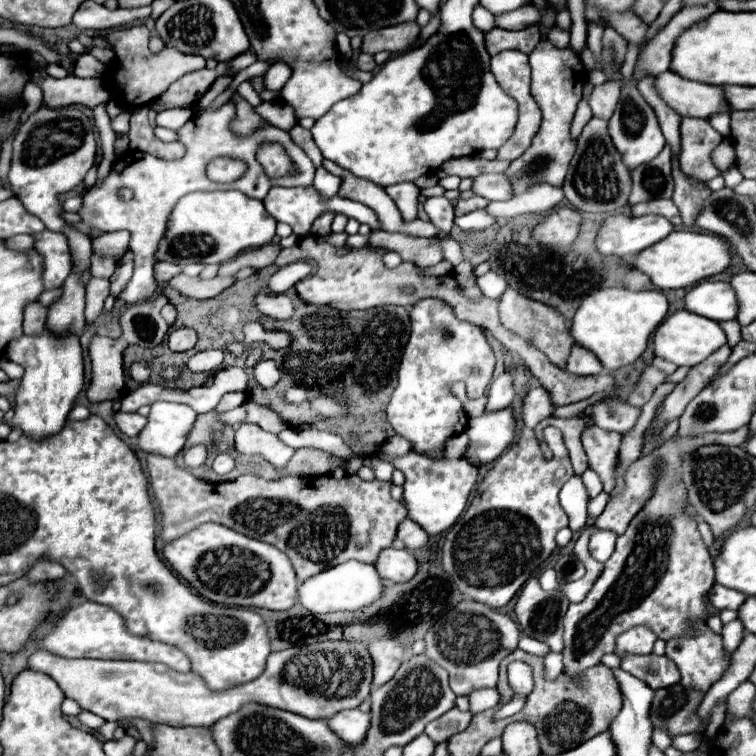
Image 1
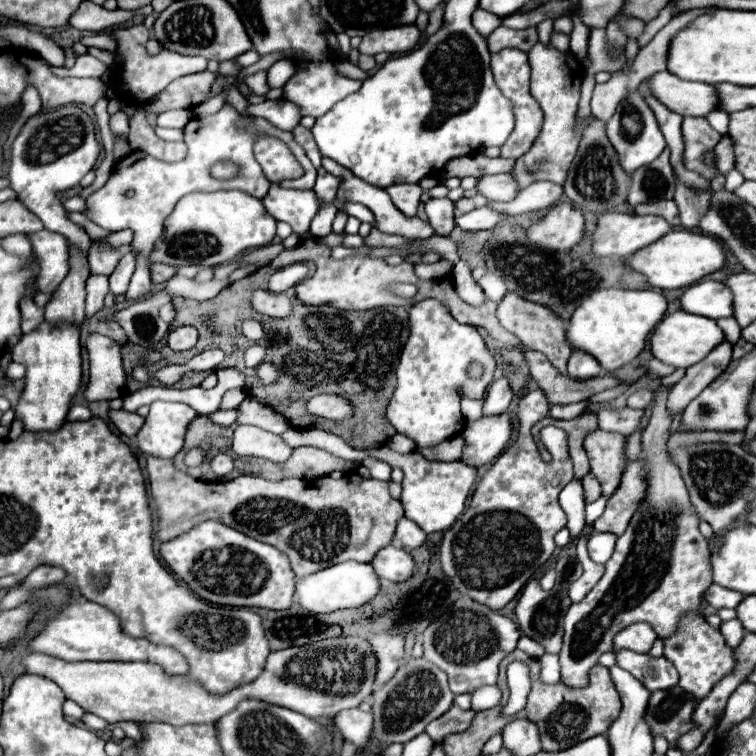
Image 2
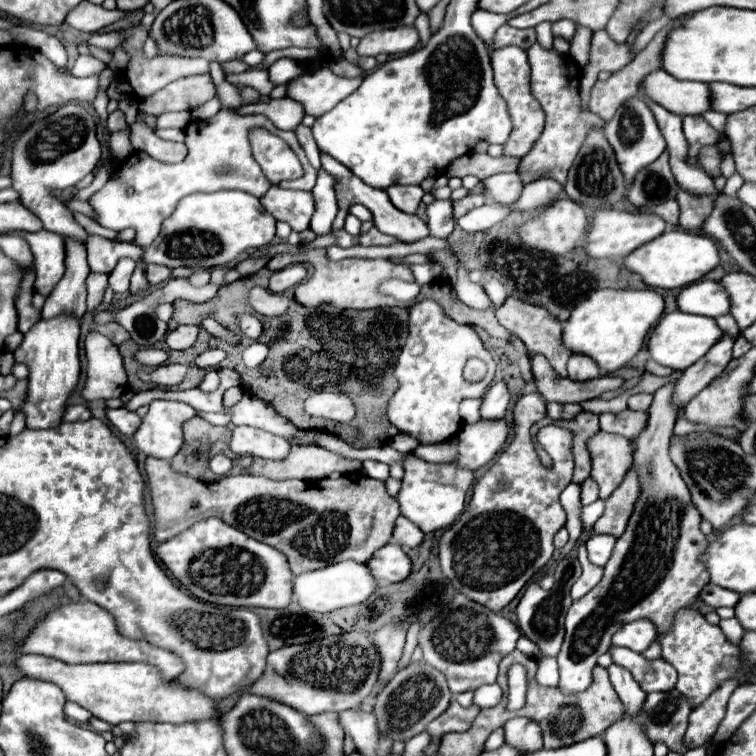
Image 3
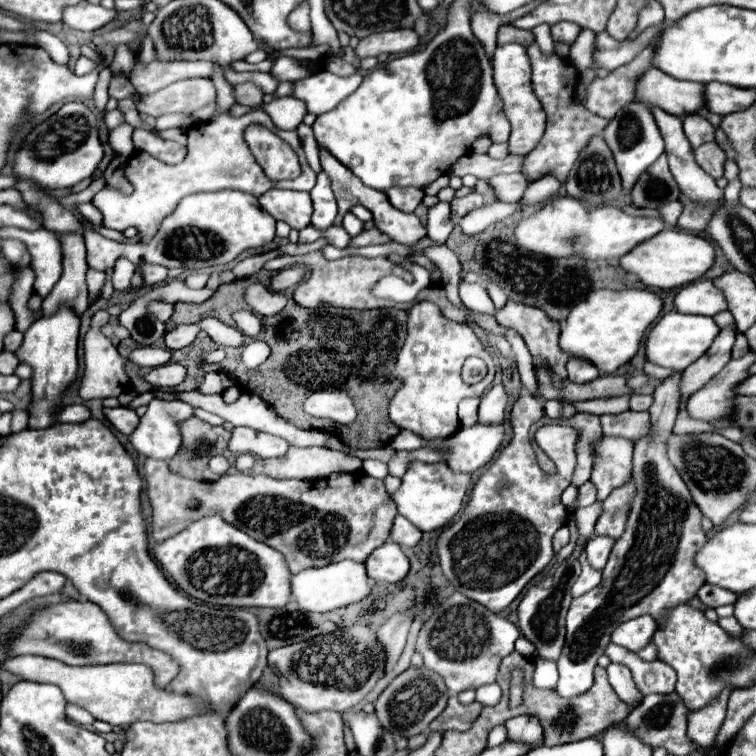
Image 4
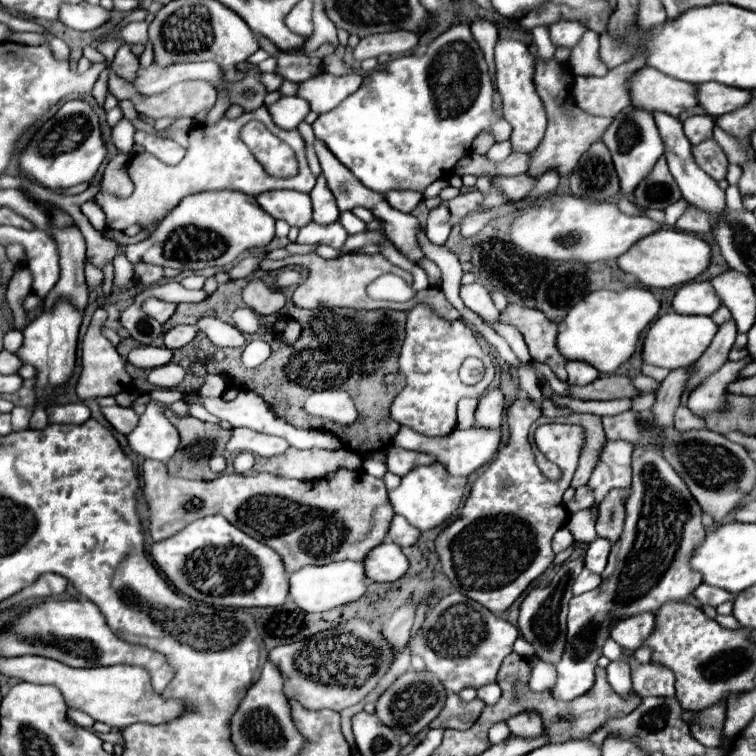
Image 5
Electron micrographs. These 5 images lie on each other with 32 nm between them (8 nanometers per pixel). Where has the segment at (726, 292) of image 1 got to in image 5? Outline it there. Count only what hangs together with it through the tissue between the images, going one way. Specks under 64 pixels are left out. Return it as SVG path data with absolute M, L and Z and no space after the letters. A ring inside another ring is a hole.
M686 282L678 288L672 310L678 314L706 314L710 316L718 306L720 298L714 294L714 288L708 282Z

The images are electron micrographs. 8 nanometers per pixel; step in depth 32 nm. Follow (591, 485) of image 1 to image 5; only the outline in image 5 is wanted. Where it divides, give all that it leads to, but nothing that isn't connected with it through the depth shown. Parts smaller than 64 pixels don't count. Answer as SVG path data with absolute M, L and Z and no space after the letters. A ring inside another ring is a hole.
M588 486L576 488L574 498L566 504L566 508L568 508L570 514L576 514L576 512L586 510L586 508L590 508L590 506L594 506L594 496L592 496L592 492L588 490Z

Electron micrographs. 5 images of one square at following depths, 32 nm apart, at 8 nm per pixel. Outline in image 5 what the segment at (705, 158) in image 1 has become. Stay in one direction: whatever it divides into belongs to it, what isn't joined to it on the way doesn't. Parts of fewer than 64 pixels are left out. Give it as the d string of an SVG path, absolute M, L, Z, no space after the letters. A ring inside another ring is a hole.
M708 114L692 116L684 122L684 134L692 144L700 144L702 140L712 138L712 128L714 128L714 118Z

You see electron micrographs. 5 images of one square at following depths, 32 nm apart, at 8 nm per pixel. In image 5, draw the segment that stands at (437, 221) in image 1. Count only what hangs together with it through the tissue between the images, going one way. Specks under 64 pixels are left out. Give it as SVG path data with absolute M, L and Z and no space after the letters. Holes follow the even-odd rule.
M438 206L434 210L430 210L428 216L428 224L426 224L426 236L432 244L444 244L448 234L450 234L450 214L446 206Z

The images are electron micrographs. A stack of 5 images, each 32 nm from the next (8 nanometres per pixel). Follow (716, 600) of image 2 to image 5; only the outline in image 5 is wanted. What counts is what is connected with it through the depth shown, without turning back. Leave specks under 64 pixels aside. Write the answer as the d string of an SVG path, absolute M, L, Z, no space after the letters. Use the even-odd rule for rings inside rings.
M700 584L692 594L696 596L698 602L702 602L702 604L710 604L710 606L718 606L718 604L722 604L722 602L734 598L730 592L724 592L722 588L708 586L708 584Z

